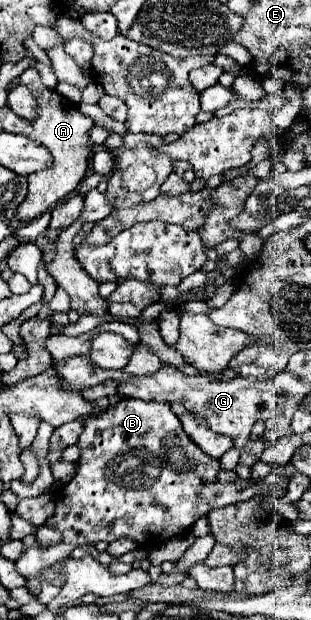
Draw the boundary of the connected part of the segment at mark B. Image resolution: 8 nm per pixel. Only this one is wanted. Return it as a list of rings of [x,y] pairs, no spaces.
[[[122,400],[114,406],[108,406],[98,416],[82,416],[84,430],[78,439],[80,448],[79,468],[76,476],[68,484],[68,504],[64,504],[64,495],[55,496],[54,516],[46,520],[48,528],[54,528],[62,534],[62,540],[49,548],[28,548],[16,561],[16,570],[22,576],[30,578],[36,576],[40,570],[54,566],[70,556],[70,552],[82,544],[96,544],[100,540],[114,542],[118,538],[132,538],[138,544],[146,544],[152,540],[154,528],[154,542],[170,540],[206,516],[212,508],[236,504],[248,500],[252,496],[274,496],[282,498],[286,488],[266,486],[254,483],[252,480],[240,480],[236,472],[222,472],[218,468],[218,460],[212,460],[204,454],[198,444],[184,432],[178,416],[170,410],[168,402],[144,402],[144,400]]]

